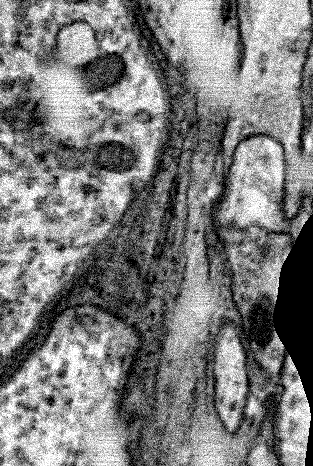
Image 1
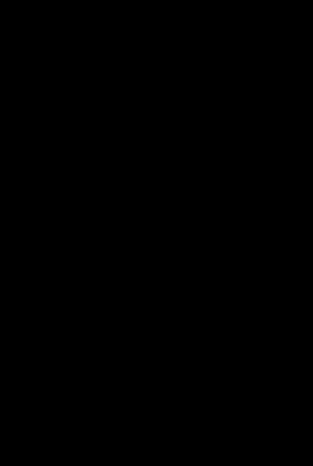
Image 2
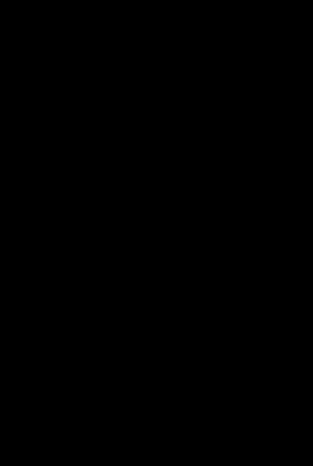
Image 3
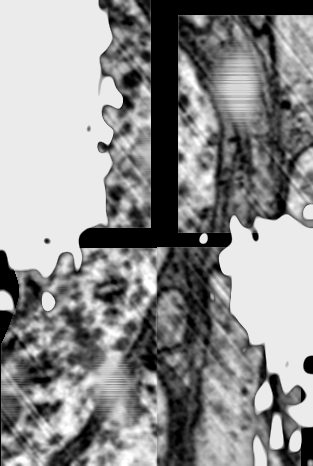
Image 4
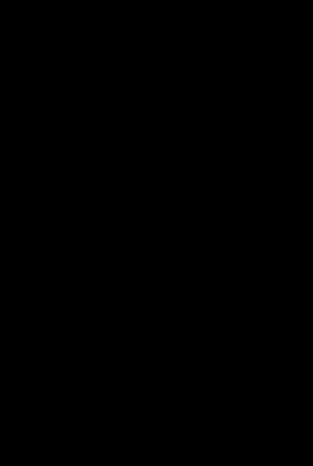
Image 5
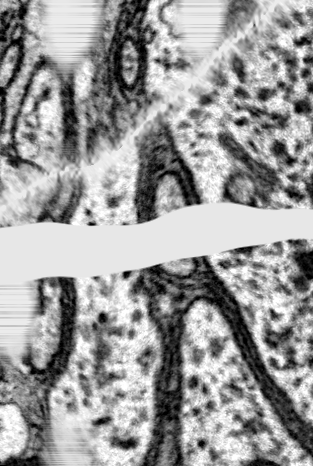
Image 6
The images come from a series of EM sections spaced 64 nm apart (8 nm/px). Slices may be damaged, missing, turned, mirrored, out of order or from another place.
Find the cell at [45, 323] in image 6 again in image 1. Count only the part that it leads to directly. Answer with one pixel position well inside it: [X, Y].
[231, 382]

